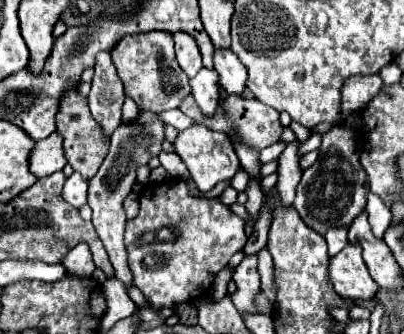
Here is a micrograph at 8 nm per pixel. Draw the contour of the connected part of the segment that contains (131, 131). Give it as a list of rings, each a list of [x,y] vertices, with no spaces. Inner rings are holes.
[[[141,111],[139,119],[127,125],[119,125],[117,131],[111,135],[109,141],[109,153],[99,167],[97,175],[89,181],[89,207],[93,209],[93,225],[97,229],[99,239],[103,241],[109,261],[115,269],[115,277],[125,285],[133,285],[133,275],[127,265],[127,251],[123,245],[123,233],[125,233],[125,209],[123,201],[131,193],[131,187],[135,183],[135,167],[143,165],[151,159],[151,155],[161,153],[161,143],[163,143],[163,123],[155,119],[155,113]]]

